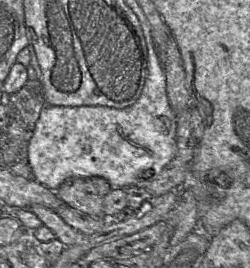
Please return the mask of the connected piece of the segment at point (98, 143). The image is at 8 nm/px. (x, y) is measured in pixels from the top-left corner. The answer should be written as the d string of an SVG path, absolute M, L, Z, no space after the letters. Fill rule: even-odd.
M142 28L148 53L148 76L143 88L143 91L139 99L131 106L124 109L117 109L108 106L53 106L45 104L42 108L39 118L36 122L33 135L28 144L28 162L32 169L34 180L44 185L52 191L56 191L60 185L71 177L103 177L110 185L114 187L128 187L128 186L138 186L146 188L146 185L149 184L152 180L143 178L143 173L146 170L153 170L155 175L163 170L163 168L176 157L176 116L173 111L168 95L167 95L167 86L166 86L166 75L162 68L161 62L159 60L156 47L153 41L152 36L147 36Z

